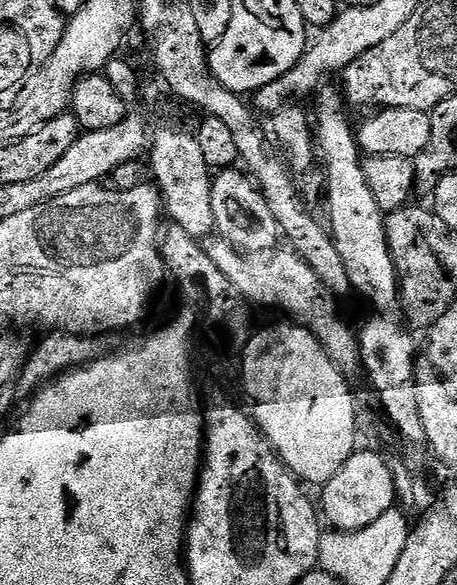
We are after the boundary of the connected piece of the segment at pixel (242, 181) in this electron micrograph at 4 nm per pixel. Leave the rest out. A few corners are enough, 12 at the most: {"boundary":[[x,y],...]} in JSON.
{"boundary":[[237,167],[213,177],[216,232],[243,253],[278,248],[267,199]]}

